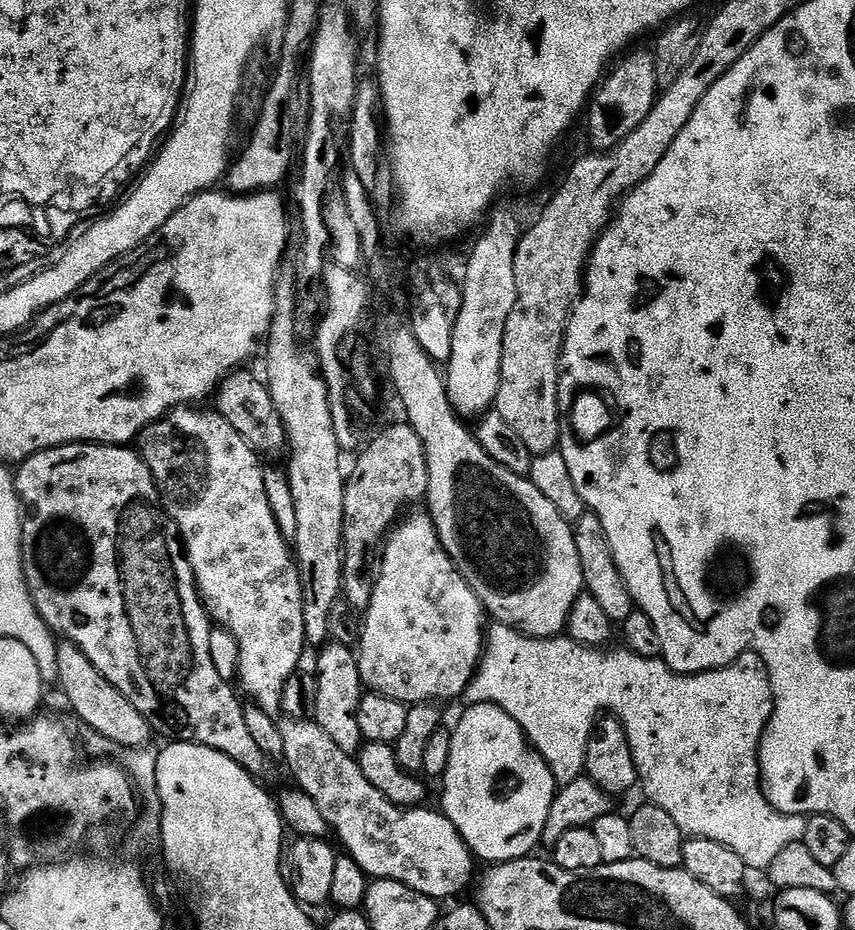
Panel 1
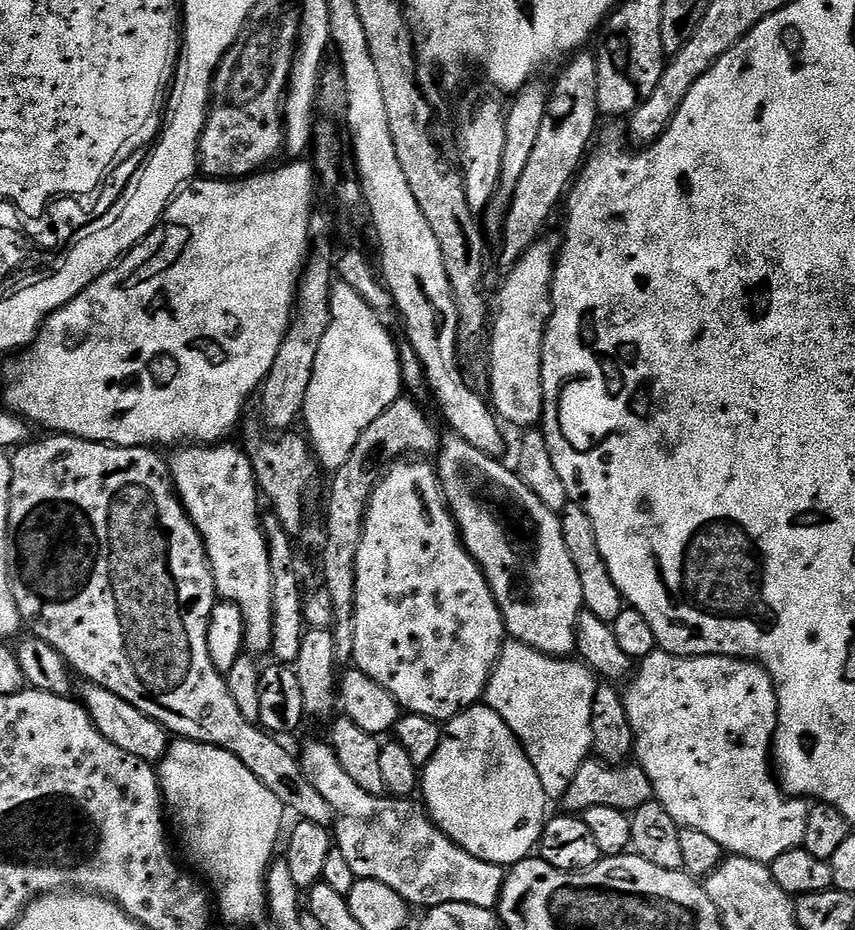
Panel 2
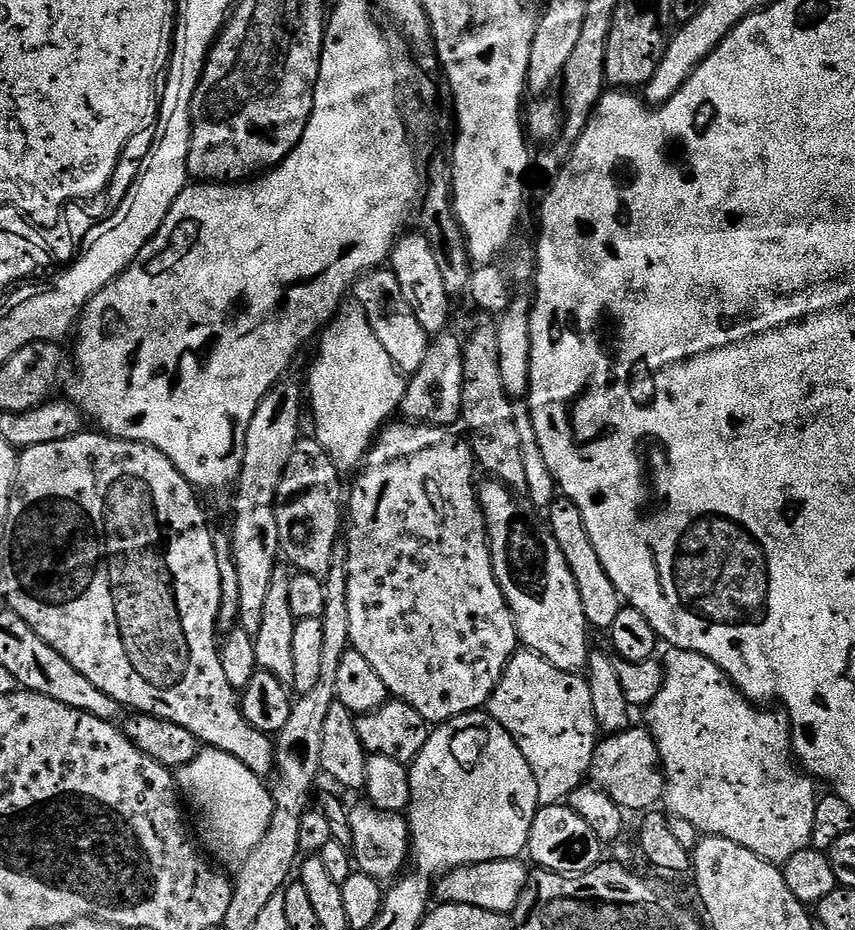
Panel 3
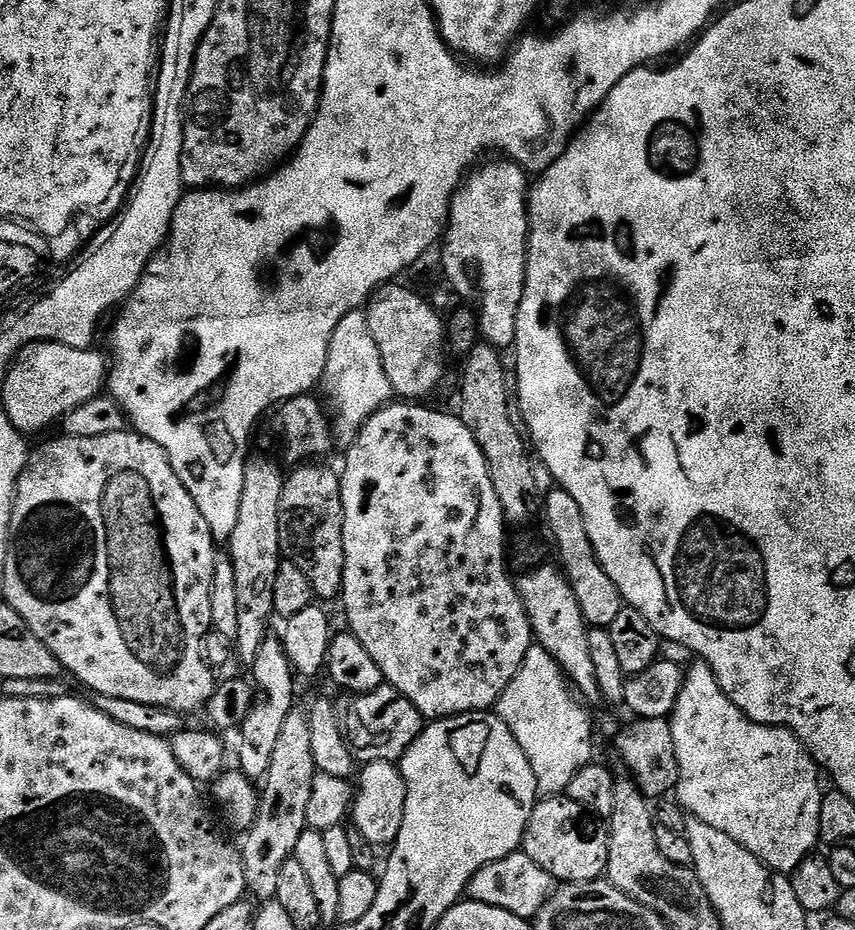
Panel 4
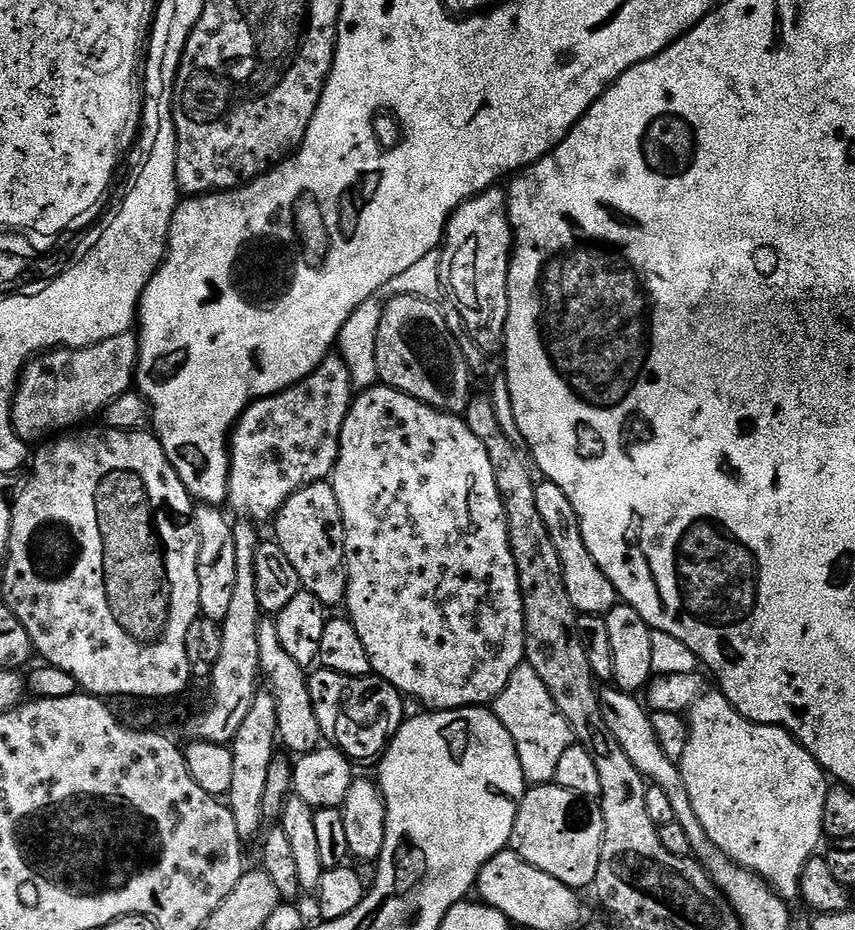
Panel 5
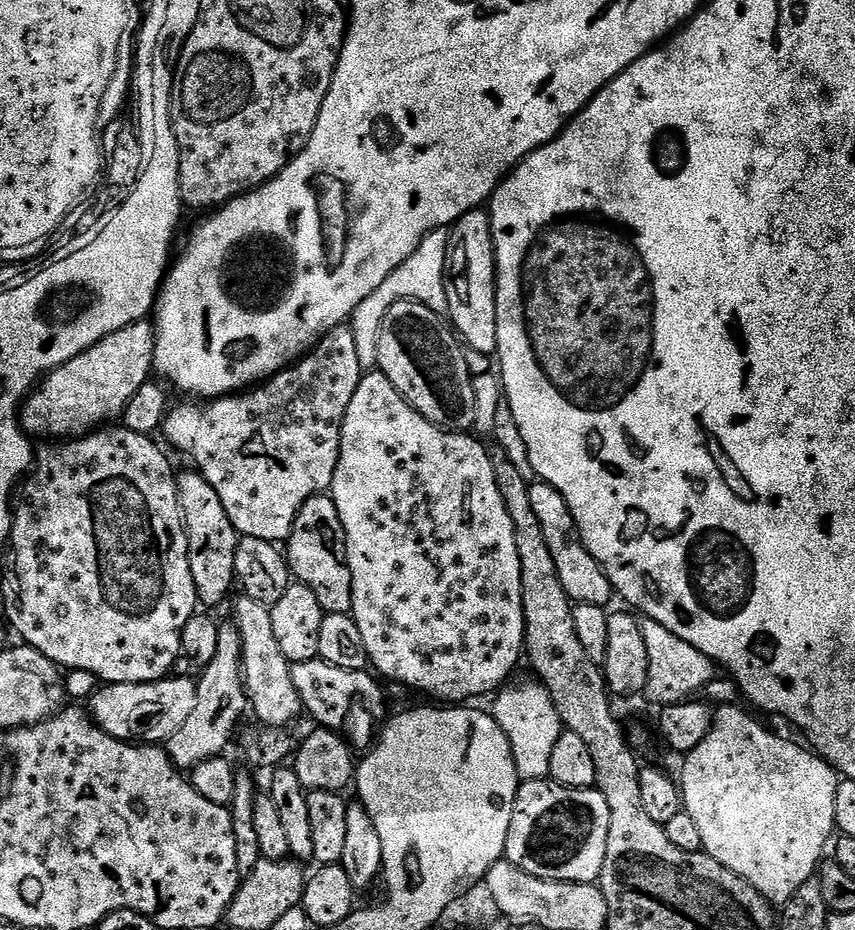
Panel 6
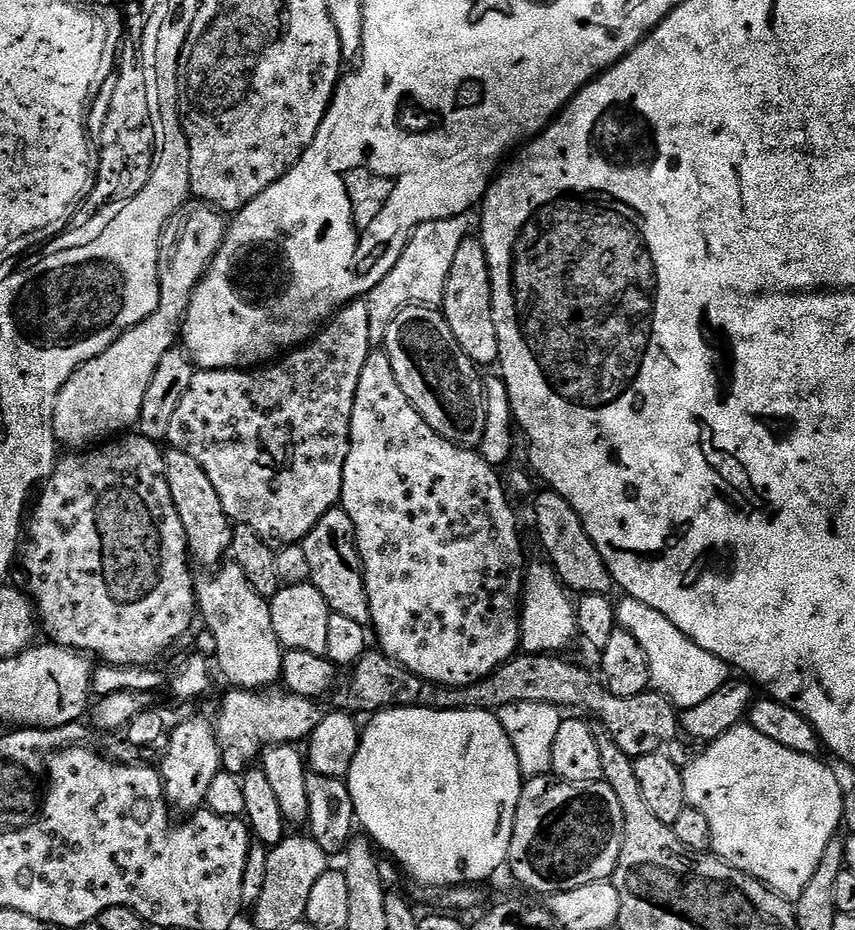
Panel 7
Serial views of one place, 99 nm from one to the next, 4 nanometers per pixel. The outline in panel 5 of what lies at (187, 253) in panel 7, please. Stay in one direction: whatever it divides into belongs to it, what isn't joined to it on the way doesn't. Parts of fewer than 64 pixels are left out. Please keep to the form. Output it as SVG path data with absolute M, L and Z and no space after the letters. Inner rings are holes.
M123 332L89 348L49 350L29 360L12 399L12 425L18 438L44 442L75 429L72 427L83 416L99 417L109 404L133 387L139 358L139 339L132 332Z

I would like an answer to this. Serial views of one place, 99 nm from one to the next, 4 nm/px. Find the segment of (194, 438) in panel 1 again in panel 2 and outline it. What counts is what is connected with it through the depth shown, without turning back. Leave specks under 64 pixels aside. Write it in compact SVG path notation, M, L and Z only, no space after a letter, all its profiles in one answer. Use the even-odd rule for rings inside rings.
M221 442L211 446L192 444L180 446L167 461L168 471L172 474L174 491L188 511L192 525L200 531L208 561L212 567L212 577L216 583L216 595L221 601L236 604L242 612L245 624L244 643L247 651L252 654L272 651L274 638L274 574L270 568L268 539L261 528L262 493L257 487L255 472L251 466L251 458L243 447L232 445L232 442Z

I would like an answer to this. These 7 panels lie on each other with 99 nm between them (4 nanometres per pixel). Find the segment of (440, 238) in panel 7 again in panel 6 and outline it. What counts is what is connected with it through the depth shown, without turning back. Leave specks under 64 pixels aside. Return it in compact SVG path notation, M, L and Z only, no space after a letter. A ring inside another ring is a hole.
M439 228L432 231L419 244L418 250L402 264L391 272L378 290L374 290L370 297L360 302L355 308L350 321L350 327L354 334L354 342L357 343L358 360L361 371L373 371L377 366L377 340L380 337L382 322L390 307L398 301L416 300L418 303L429 307L434 313L441 316L448 315L449 298L445 289L445 258L448 253L449 231Z

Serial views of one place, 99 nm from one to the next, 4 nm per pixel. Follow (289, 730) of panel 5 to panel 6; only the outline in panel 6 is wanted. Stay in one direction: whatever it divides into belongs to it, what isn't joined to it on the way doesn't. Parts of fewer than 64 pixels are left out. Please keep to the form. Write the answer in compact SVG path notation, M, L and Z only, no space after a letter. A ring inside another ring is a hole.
M241 595L239 599L234 620L244 637L244 688L248 691L251 715L256 715L265 727L287 729L291 720L302 716L302 705L298 690L294 690L292 665L286 654L282 654L278 638L274 638L272 609L262 602L254 602L249 596Z

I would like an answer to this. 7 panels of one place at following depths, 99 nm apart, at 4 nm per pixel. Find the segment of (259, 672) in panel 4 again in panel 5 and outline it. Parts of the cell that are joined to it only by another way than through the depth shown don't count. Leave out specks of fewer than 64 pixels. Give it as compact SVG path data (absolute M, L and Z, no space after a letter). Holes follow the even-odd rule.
M258 692L254 702L251 704L249 714L242 722L241 729L235 736L230 747L234 754L233 761L233 781L231 790L228 792L226 800L234 814L234 822L238 829L239 838L243 843L250 843L254 839L265 821L262 810L264 789L268 779L268 770L272 761L276 757L274 746L277 747L279 728L277 726L277 702L270 692Z

